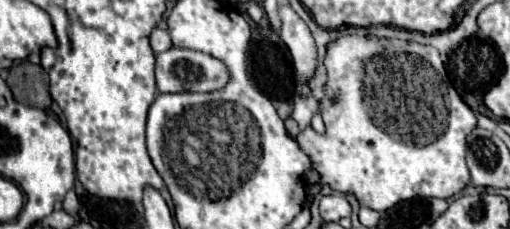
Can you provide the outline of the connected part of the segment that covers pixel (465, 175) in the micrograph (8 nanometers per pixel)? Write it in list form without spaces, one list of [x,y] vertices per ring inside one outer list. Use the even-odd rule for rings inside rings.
[[[344,34],[332,40],[326,48],[324,56],[326,66],[326,86],[324,86],[324,98],[320,100],[320,114],[324,118],[324,134],[318,134],[312,126],[300,130],[296,136],[296,144],[302,148],[302,152],[312,160],[312,168],[320,174],[320,184],[330,186],[334,192],[342,194],[354,194],[358,204],[362,208],[370,208],[376,212],[384,212],[392,208],[394,204],[418,196],[438,196],[438,198],[450,198],[452,194],[460,192],[464,186],[470,184],[470,172],[466,166],[466,136],[476,128],[476,112],[470,110],[470,106],[460,98],[456,88],[452,86],[445,64],[436,48],[418,44],[418,42],[404,42],[394,38],[376,38],[376,36],[358,36],[358,34]]]

